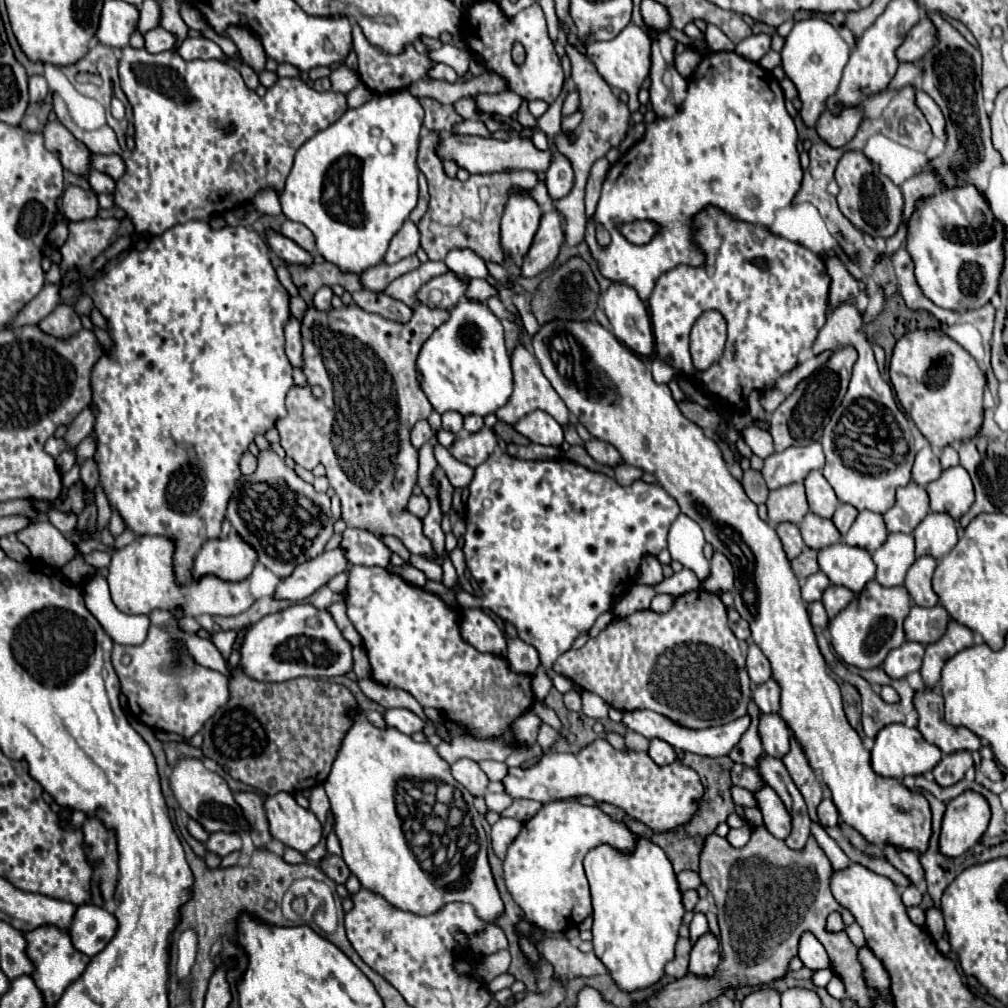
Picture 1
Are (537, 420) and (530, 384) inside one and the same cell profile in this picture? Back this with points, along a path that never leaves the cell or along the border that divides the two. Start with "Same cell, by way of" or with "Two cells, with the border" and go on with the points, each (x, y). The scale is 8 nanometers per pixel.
Two cells, with the border (514, 426), (522, 417), (529, 415), (532, 411), (542, 410), (552, 415), (563, 427)

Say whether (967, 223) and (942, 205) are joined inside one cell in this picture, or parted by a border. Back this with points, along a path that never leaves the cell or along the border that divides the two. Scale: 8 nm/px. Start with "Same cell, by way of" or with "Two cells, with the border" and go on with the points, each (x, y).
Same cell, by way of (954, 214)

